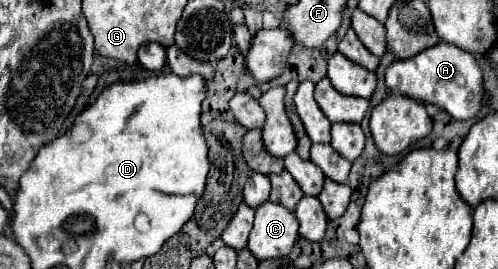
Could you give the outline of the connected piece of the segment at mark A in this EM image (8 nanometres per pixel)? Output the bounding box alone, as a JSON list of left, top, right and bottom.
[385,41,481,119]

